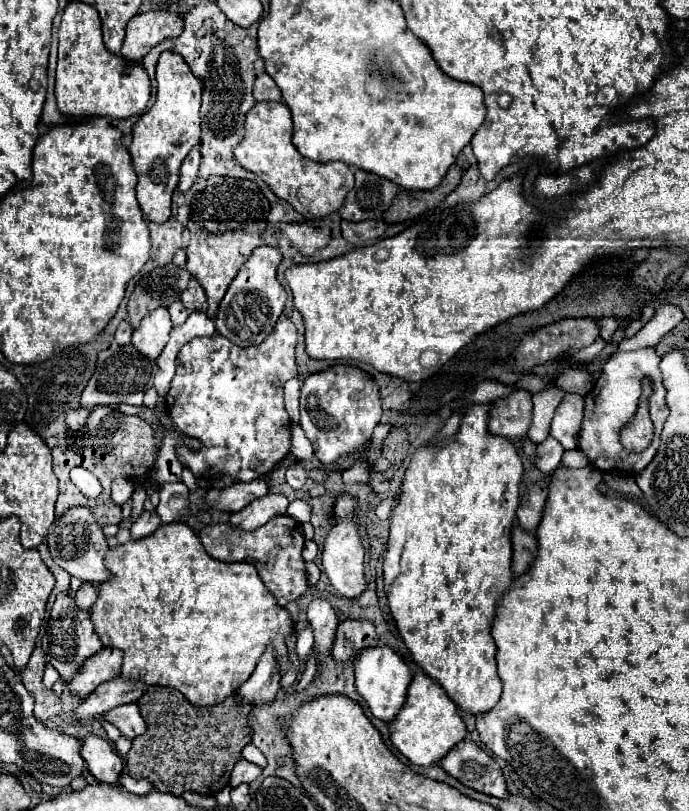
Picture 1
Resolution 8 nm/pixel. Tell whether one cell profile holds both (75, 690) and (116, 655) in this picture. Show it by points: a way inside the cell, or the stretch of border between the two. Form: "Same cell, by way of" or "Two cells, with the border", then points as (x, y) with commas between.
Same cell, by way of (104, 663)

